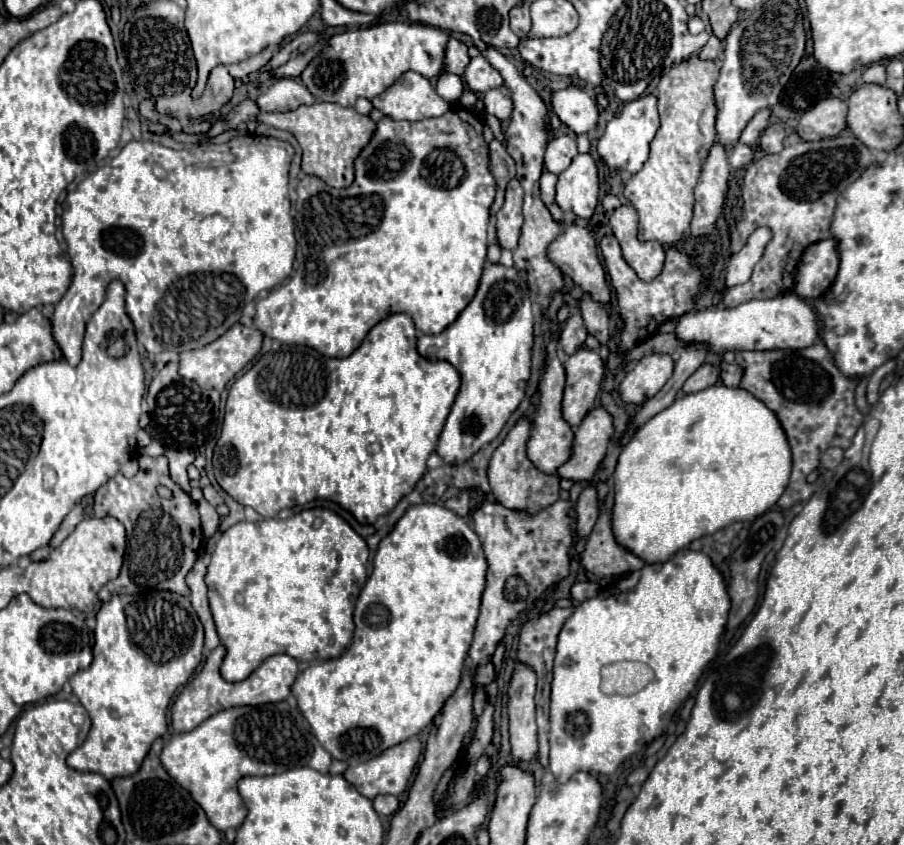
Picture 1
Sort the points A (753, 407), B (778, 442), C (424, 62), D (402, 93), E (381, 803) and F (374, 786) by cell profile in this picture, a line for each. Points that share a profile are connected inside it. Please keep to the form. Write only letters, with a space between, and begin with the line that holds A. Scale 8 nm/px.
A B
C
D
E
F

